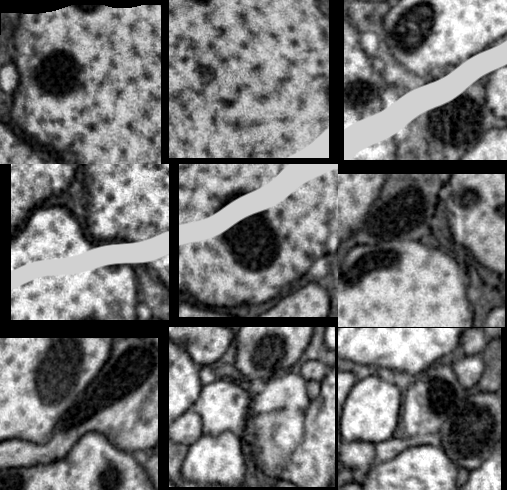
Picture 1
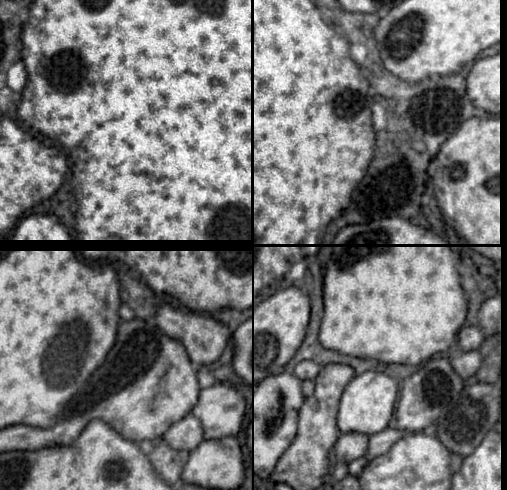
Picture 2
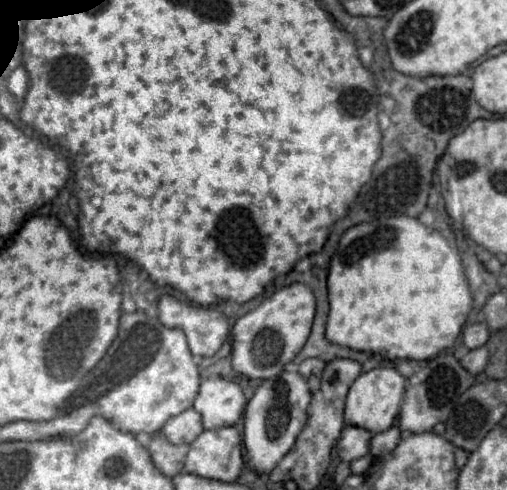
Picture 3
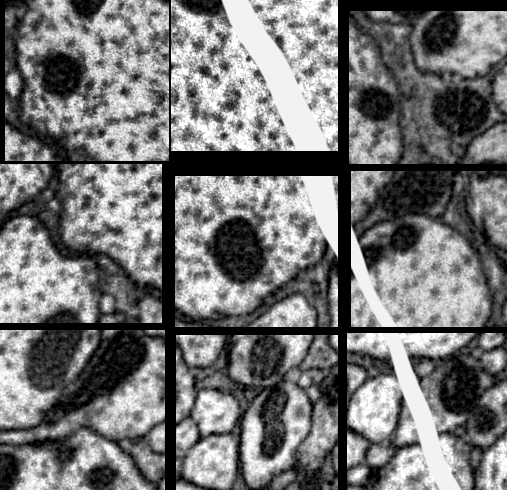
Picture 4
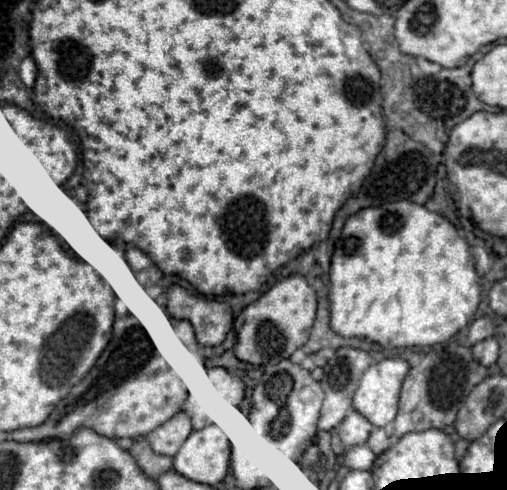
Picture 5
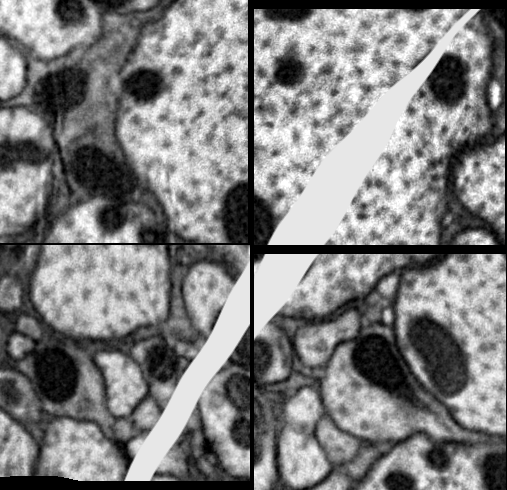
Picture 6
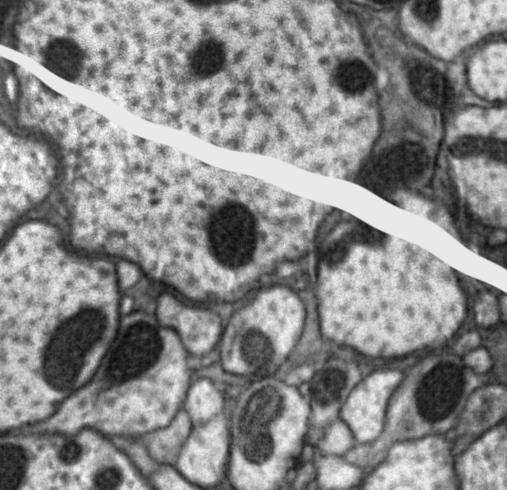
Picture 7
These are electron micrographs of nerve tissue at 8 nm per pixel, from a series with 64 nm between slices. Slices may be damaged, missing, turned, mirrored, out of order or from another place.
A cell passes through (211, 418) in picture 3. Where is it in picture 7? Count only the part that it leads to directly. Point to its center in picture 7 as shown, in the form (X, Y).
(204, 401)

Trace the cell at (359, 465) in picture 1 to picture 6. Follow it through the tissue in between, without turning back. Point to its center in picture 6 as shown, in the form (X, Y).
(146, 417)

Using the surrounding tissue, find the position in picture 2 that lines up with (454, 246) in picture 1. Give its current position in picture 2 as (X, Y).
(446, 228)

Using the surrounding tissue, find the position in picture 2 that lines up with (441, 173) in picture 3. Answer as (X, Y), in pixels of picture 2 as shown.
(433, 172)

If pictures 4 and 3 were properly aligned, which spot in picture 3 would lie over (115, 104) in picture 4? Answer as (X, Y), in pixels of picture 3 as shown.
(117, 103)

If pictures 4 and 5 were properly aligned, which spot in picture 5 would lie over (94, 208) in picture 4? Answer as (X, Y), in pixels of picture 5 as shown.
(120, 199)

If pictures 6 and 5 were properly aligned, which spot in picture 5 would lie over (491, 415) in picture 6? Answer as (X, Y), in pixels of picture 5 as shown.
(13, 409)

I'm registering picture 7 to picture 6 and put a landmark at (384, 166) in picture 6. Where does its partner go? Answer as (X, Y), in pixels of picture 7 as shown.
(131, 154)

